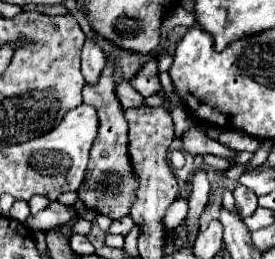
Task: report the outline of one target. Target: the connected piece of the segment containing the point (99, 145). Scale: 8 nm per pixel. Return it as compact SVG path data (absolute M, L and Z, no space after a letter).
M106 62L102 78L96 86L84 86L84 104L90 104L98 112L98 136L90 148L90 160L86 166L86 180L82 188L78 188L80 202L110 220L120 220L130 214L134 204L134 188L138 188L138 180L134 180L134 172L130 172L130 154L128 154L128 124L120 102L114 94L114 64Z

